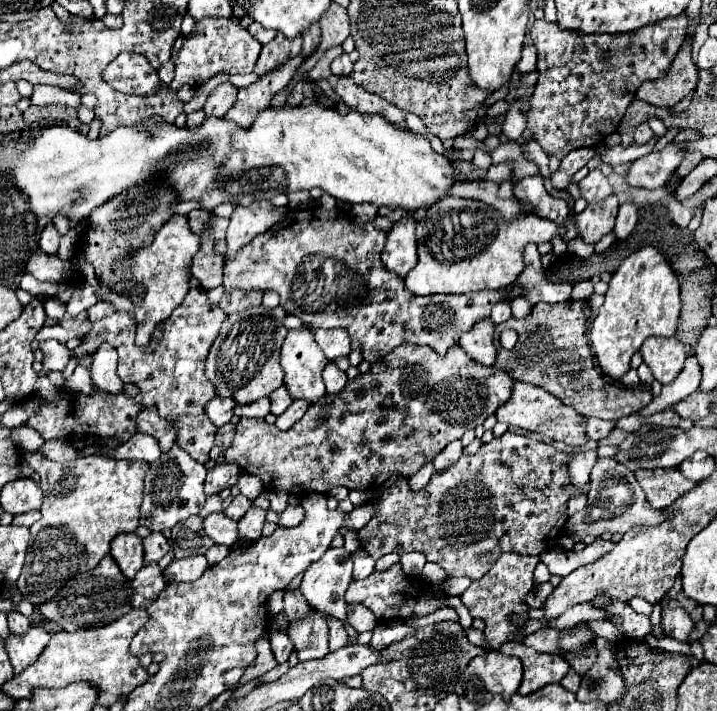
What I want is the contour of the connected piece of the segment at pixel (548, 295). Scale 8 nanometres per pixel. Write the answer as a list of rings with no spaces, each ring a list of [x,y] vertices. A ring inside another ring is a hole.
[[[529,243],[525,247],[525,271],[521,277],[517,277],[517,285],[521,289],[513,289],[515,295],[525,295],[531,303],[561,303],[571,299],[572,286],[569,282],[549,283],[545,279],[545,271],[541,265],[541,255],[537,251],[537,245]]]

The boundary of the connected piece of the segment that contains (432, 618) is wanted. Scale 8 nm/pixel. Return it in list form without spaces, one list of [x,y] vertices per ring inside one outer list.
[[[439,607],[437,611],[433,611],[431,615],[427,617],[421,617],[421,619],[413,619],[411,627],[425,627],[425,625],[433,625],[433,623],[439,623],[439,621],[457,621],[457,613],[455,609],[451,607]]]

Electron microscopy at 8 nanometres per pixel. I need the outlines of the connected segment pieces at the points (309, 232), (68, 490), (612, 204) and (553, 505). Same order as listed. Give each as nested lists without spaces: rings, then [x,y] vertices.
[[[309,207],[301,211],[291,211],[281,223],[271,227],[267,233],[255,237],[247,247],[237,251],[233,259],[225,263],[223,285],[231,289],[261,289],[277,291],[281,305],[289,315],[303,319],[307,327],[343,327],[351,335],[351,347],[363,349],[363,359],[377,363],[389,351],[401,343],[427,345],[439,355],[445,355],[451,345],[459,341],[459,335],[469,331],[479,319],[489,317],[491,307],[505,301],[501,291],[477,291],[473,295],[429,295],[417,297],[405,291],[403,279],[389,273],[381,263],[381,251],[385,247],[387,231],[379,231],[373,223],[355,225],[341,213],[329,213],[321,207]]]
[[[29,451],[19,457],[20,462],[29,463],[41,475],[39,483],[45,493],[41,519],[31,527],[27,561],[17,581],[21,595],[33,605],[39,605],[49,601],[75,573],[91,571],[109,553],[109,543],[115,535],[139,527],[143,481],[149,463],[89,455],[61,465]]]
[[[615,195],[603,199],[601,203],[589,203],[587,209],[579,215],[575,215],[579,237],[585,243],[597,243],[601,237],[613,231],[615,217],[617,217],[619,201]]]
[[[507,431],[503,437],[499,439],[493,439],[491,443],[485,443],[481,445],[481,449],[475,453],[475,455],[463,455],[459,459],[457,465],[453,465],[451,469],[447,471],[441,471],[441,473],[435,473],[429,481],[429,485],[423,489],[423,491],[409,491],[407,487],[407,479],[401,479],[393,485],[391,493],[379,493],[377,499],[373,501],[377,505],[377,515],[359,531],[359,541],[361,541],[361,547],[373,557],[373,559],[381,559],[383,555],[387,553],[409,553],[409,551],[419,551],[427,557],[427,561],[433,561],[433,563],[439,563],[445,573],[449,577],[469,577],[473,581],[481,579],[489,567],[493,567],[493,563],[499,559],[501,553],[507,553],[507,551],[513,551],[513,553],[519,553],[519,555],[541,555],[543,551],[547,551],[555,537],[559,535],[559,531],[553,531],[553,529],[561,529],[563,523],[567,521],[567,501],[573,497],[573,495],[583,495],[587,493],[591,487],[573,487],[569,483],[569,475],[567,475],[567,467],[565,467],[565,455],[563,451],[555,449],[553,445],[547,445],[547,443],[541,443],[537,439],[529,439],[529,437],[523,437],[523,435],[515,435],[511,431]]]

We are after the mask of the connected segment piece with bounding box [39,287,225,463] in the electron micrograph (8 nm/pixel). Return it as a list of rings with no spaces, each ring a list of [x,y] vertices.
[[[199,287],[187,293],[185,301],[159,329],[159,337],[153,341],[153,351],[143,351],[135,345],[135,323],[127,313],[119,311],[93,323],[89,333],[81,339],[81,345],[75,349],[67,349],[55,339],[41,341],[39,349],[43,351],[45,369],[63,371],[71,357],[81,359],[85,355],[93,355],[101,343],[113,345],[119,353],[119,377],[123,381],[135,383],[141,389],[143,405],[155,405],[161,417],[167,417],[171,423],[175,423],[175,427],[179,429],[179,447],[183,447],[199,463],[207,463],[217,427],[205,415],[205,403],[215,397],[215,387],[205,377],[205,359],[223,321],[225,313],[217,305],[211,305],[207,301],[207,293]]]

